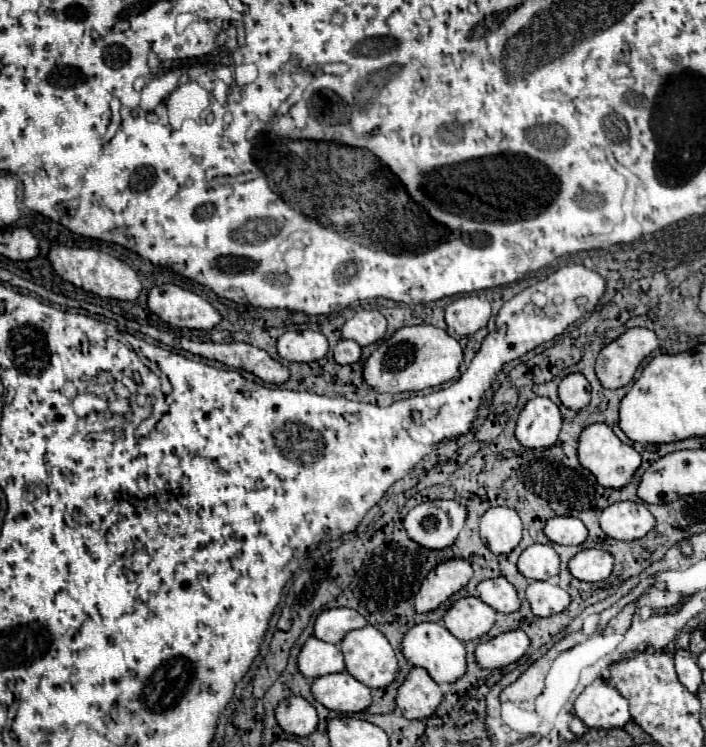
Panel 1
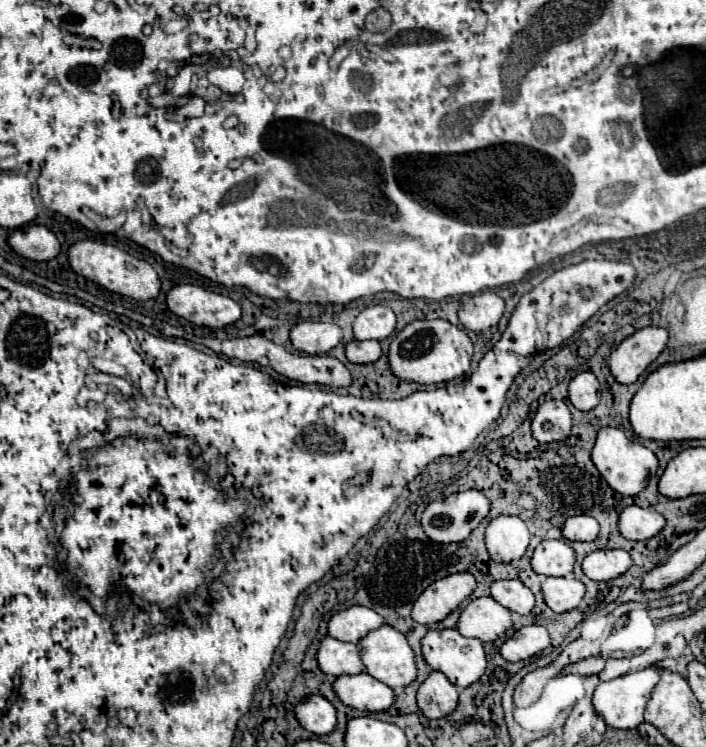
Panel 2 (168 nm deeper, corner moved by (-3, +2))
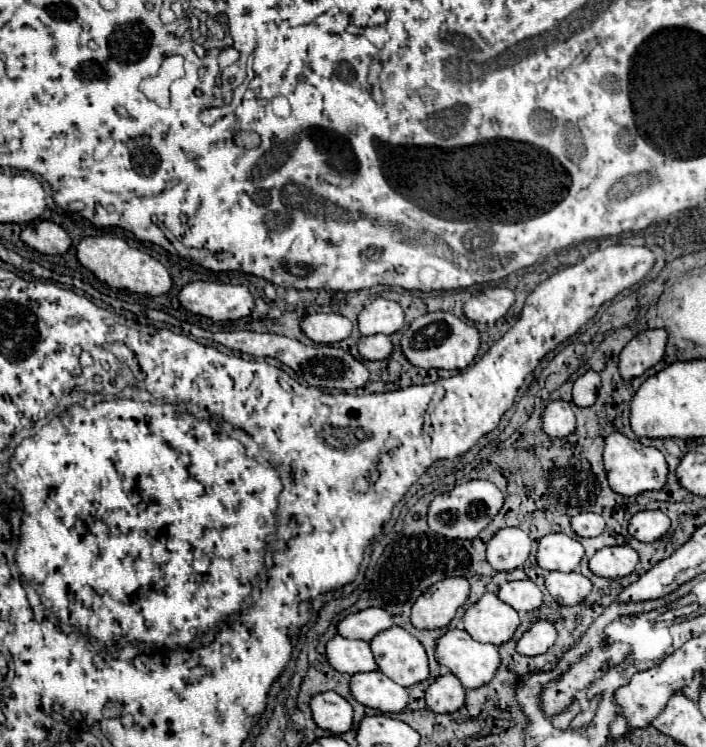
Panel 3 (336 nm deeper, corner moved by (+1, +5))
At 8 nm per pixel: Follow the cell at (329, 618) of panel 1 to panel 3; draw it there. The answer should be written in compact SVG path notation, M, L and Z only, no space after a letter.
M369 607L341 619L337 625L337 633L347 639L371 641L379 631L385 631L389 627L393 627L391 615L385 609Z

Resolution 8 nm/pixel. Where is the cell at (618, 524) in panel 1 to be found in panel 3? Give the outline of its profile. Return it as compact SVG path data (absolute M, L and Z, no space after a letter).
M639 511L629 521L629 535L637 541L657 541L669 529L669 517L661 511Z

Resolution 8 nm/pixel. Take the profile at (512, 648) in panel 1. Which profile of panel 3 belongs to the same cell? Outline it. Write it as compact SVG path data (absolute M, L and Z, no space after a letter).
M549 621L533 623L517 641L515 651L519 655L541 655L545 653L557 639L557 631Z

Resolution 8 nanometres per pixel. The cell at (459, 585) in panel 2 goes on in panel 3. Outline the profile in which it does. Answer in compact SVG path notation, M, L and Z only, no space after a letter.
M447 577L431 585L411 609L411 623L417 629L439 629L449 625L455 611L467 601L469 581L465 577Z

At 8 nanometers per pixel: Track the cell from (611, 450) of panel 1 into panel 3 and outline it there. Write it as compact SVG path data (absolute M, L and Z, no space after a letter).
M611 433L609 437L605 437L603 461L605 461L609 487L615 493L625 495L625 497L635 497L643 491L661 489L667 481L667 463L661 451L657 451L655 447L645 447L639 441L625 437L623 433Z

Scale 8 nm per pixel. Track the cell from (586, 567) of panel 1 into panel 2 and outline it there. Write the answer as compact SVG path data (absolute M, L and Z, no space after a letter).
M595 550L583 560L583 572L591 580L613 580L631 568L631 554L625 550Z

